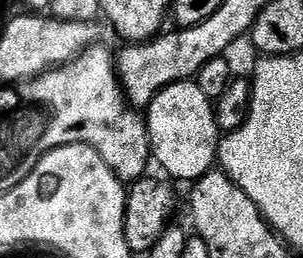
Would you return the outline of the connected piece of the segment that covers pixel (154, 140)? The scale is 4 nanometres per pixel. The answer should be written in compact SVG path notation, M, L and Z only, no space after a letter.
M181 80L179 84L168 86L156 94L144 119L146 129L150 132L153 159L167 172L167 177L197 182L215 167L220 143L215 109L215 105L194 80Z

